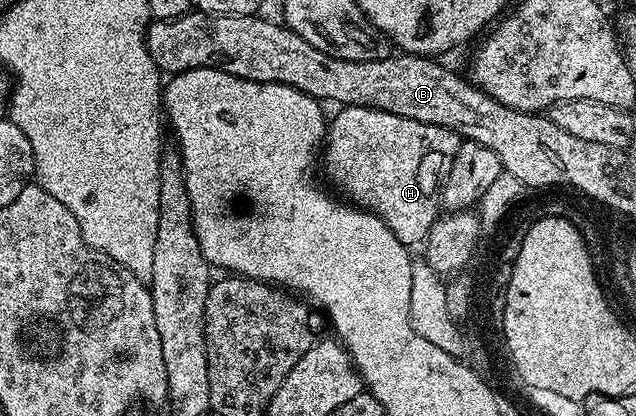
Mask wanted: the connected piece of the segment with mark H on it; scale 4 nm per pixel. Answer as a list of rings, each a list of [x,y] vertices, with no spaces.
[[[343,105],[336,111],[339,112],[332,119],[330,116],[325,131],[325,142],[321,148],[321,171],[323,167],[328,181],[346,202],[365,211],[372,211],[378,219],[385,221],[397,241],[409,249],[414,248],[414,243],[422,244],[433,229],[435,220],[440,218],[441,180],[451,167],[453,157],[457,157],[461,142],[459,135],[444,127],[425,125],[421,121],[397,117],[372,107]]]

